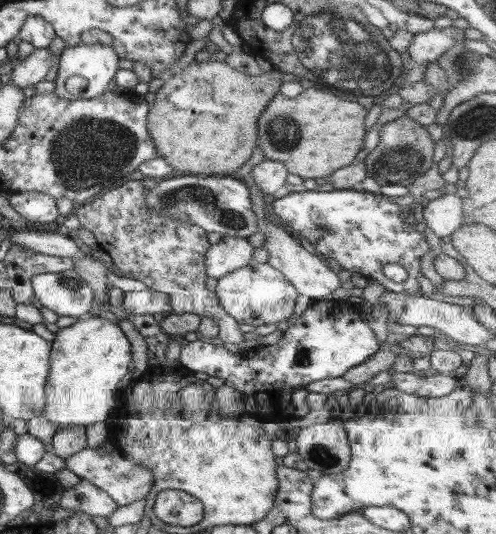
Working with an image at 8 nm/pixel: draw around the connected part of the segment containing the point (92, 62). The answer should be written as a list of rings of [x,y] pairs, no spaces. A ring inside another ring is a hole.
[[[78,42],[75,46],[66,46],[56,57],[58,68],[54,79],[54,94],[64,100],[75,101],[93,99],[103,95],[108,90],[108,82],[114,79],[115,71],[118,69],[118,57],[110,45],[100,45],[99,43],[84,44]],[[68,77],[82,77],[86,81],[86,87],[79,95],[70,95],[65,89],[65,81]]]

